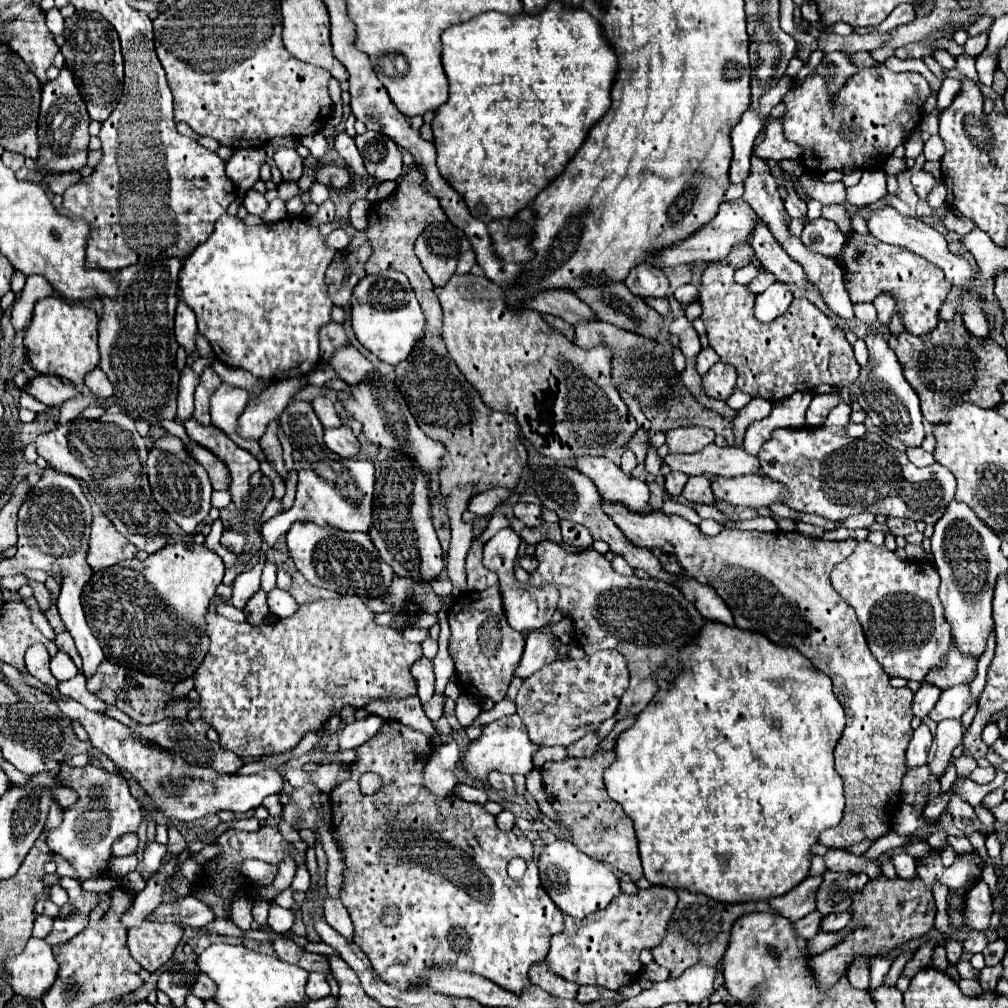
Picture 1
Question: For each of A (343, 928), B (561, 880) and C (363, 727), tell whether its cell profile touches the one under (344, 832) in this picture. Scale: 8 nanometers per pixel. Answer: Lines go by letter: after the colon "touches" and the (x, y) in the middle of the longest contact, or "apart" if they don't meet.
A: touches (350, 917)
B: touches (546, 891)
C: touches (371, 736)

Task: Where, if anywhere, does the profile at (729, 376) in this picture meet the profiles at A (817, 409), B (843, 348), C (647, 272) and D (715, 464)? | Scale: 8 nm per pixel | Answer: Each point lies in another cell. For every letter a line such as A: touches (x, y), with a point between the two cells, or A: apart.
A: apart
B: touches (734, 368)
C: apart
D: apart

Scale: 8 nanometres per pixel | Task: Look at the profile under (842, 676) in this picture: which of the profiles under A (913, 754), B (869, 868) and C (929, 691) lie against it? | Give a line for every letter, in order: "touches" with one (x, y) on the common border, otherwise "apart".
A: touches (906, 751)
B: touches (835, 847)
C: touches (910, 706)

